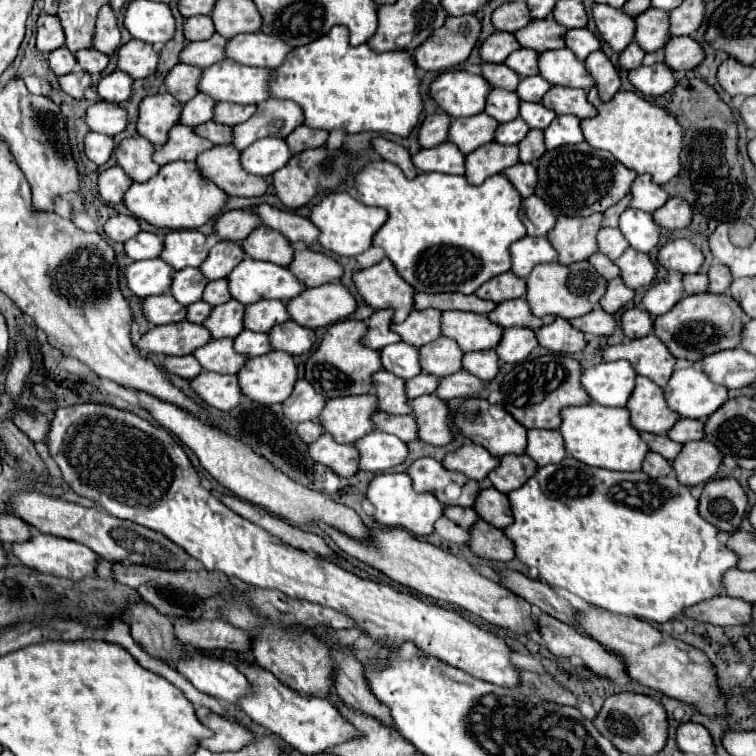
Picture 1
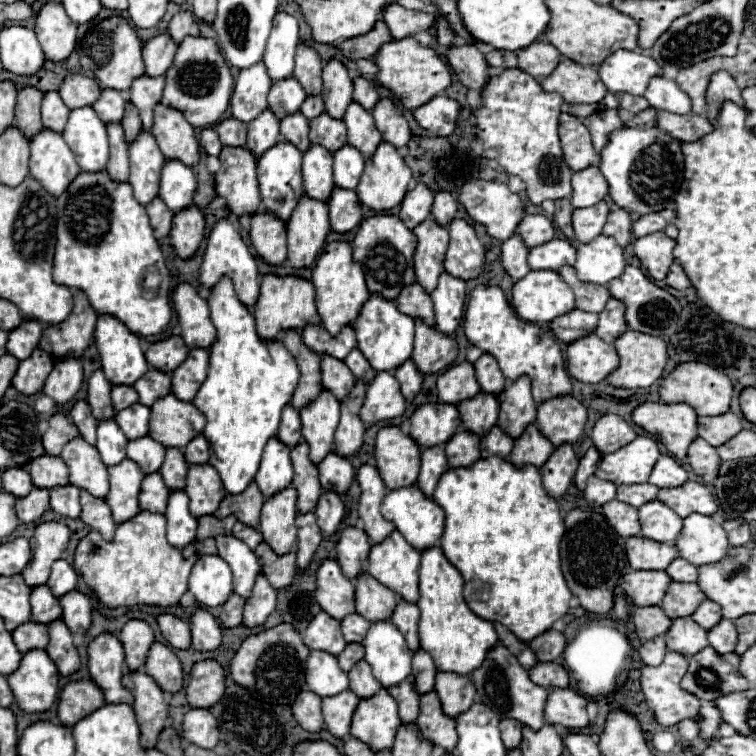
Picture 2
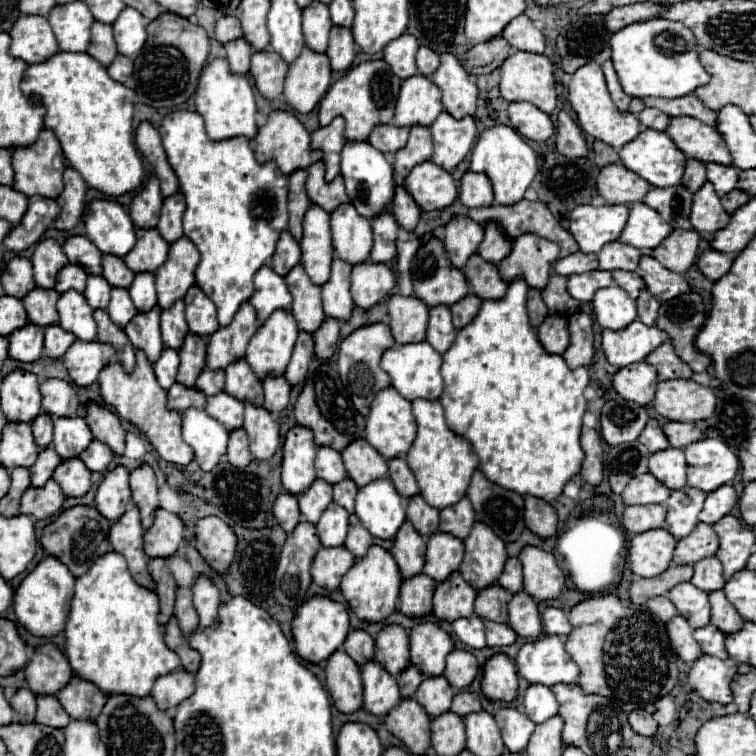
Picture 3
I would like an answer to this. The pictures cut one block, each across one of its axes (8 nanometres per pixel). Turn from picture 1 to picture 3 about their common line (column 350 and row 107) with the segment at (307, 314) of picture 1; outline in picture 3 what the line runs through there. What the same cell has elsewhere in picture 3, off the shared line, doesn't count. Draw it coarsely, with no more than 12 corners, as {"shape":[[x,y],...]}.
{"shape":[[304,46],[288,68],[286,102],[314,110],[330,88],[330,58]]}

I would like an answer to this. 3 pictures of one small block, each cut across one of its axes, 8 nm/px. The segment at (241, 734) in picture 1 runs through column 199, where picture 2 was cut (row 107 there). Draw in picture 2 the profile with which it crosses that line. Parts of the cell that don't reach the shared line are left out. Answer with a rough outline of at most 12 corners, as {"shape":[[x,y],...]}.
{"shape":[[720,70],[710,76],[708,118],[718,116],[720,104],[732,100],[744,106],[734,78]]}

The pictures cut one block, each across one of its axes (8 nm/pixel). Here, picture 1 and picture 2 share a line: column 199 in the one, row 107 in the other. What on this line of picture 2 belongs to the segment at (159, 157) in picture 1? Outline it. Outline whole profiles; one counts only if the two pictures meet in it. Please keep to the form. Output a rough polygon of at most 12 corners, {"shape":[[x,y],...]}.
{"shape":[[164,78],[134,80],[130,102],[138,108],[144,132],[152,132],[154,106]]}

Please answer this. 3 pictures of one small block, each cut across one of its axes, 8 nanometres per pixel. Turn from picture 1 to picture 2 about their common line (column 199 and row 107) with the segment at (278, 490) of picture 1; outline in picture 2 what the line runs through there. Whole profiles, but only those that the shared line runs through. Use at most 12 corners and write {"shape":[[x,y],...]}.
{"shape":[[436,96],[414,110],[420,128],[448,136],[456,128],[458,104]]}

